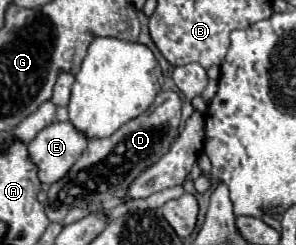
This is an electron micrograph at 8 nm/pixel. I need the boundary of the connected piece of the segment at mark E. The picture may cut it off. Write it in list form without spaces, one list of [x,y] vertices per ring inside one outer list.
[[[53,122],[45,126],[31,142],[29,156],[39,168],[43,184],[61,180],[87,146],[87,136],[71,122]]]

